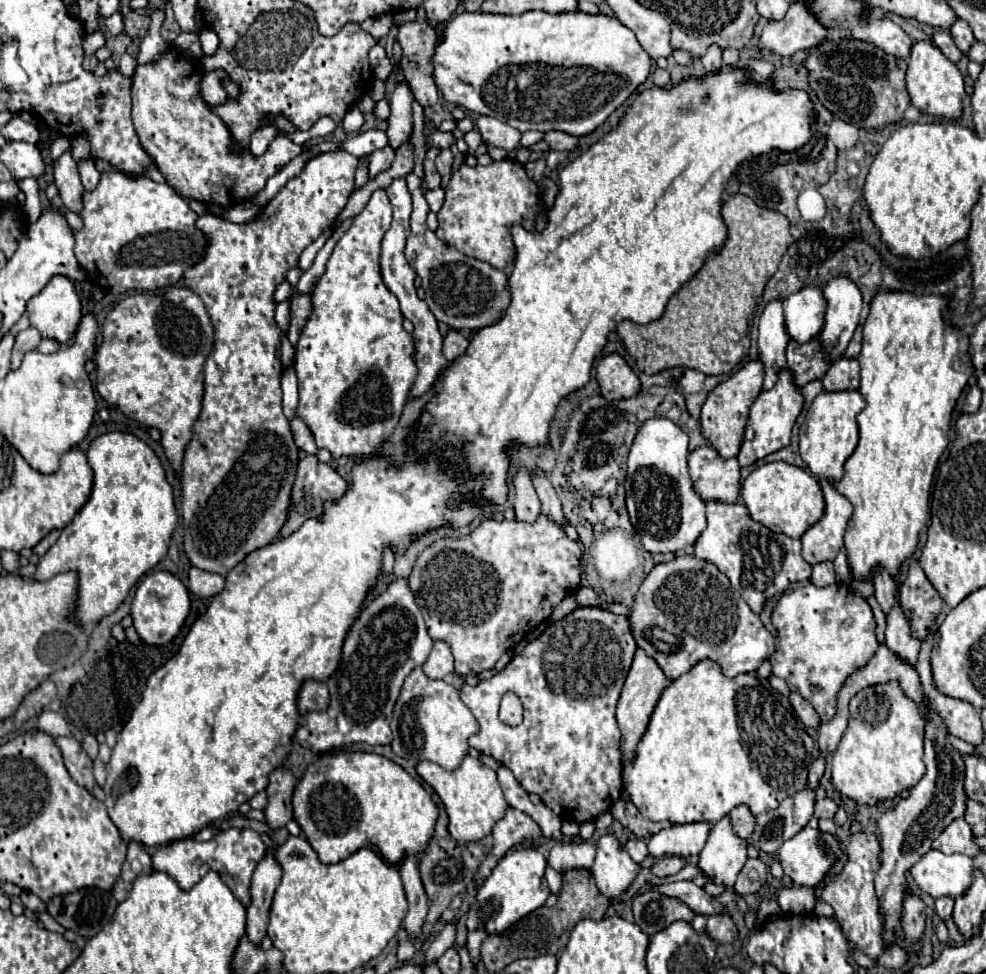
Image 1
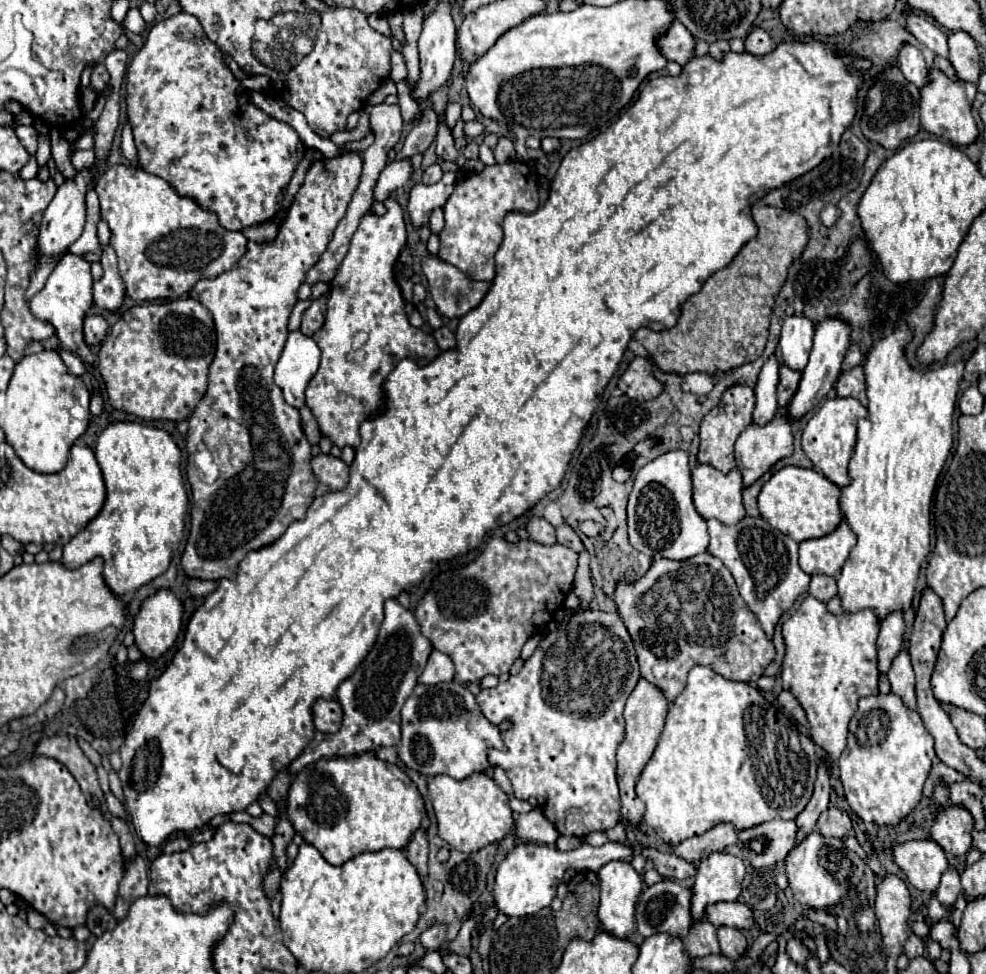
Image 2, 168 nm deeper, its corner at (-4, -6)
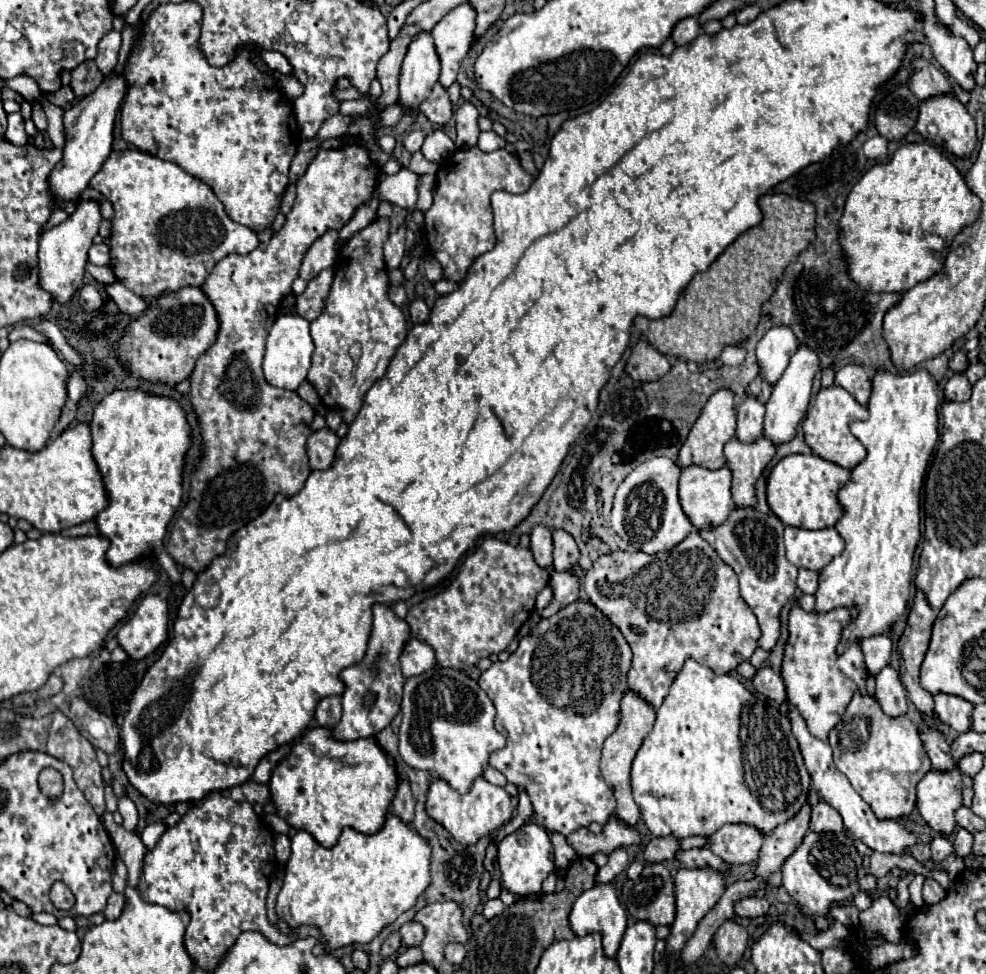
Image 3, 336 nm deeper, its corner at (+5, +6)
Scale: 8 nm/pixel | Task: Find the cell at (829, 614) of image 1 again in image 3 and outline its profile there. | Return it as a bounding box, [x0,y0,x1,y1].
[781,604,867,740]

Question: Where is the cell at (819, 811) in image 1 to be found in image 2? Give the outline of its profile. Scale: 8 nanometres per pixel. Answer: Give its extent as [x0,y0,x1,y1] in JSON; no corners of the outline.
[818,806,852,838]

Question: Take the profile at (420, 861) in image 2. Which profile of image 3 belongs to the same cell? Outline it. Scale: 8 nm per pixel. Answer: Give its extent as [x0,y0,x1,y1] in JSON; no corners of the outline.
[391,778,415,824]

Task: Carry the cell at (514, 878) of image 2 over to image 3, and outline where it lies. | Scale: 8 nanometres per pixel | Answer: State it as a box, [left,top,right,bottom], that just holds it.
[497,822,555,896]

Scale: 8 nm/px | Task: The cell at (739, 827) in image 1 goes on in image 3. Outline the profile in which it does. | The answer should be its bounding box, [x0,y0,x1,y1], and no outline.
[643,836,677,862]

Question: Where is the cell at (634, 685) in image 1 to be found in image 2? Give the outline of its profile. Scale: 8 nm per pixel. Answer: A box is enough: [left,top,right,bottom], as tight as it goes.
[616,678,668,822]

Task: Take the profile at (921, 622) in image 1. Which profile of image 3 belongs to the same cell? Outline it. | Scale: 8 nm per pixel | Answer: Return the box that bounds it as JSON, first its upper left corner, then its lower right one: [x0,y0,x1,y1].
[899,590,937,714]

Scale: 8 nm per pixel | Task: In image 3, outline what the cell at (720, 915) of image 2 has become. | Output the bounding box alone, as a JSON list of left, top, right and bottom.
[735,898,769,918]

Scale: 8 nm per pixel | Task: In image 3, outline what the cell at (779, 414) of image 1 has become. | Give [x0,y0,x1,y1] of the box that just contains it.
[725,436,775,508]

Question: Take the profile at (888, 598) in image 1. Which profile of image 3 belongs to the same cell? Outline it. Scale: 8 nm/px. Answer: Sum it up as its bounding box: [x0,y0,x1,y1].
[861,636,891,676]

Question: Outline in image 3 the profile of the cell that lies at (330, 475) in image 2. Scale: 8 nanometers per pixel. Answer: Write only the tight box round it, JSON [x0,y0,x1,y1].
[307,428,339,470]

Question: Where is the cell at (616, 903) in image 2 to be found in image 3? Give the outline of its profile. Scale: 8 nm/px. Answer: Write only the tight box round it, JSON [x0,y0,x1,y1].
[569,884,627,958]

